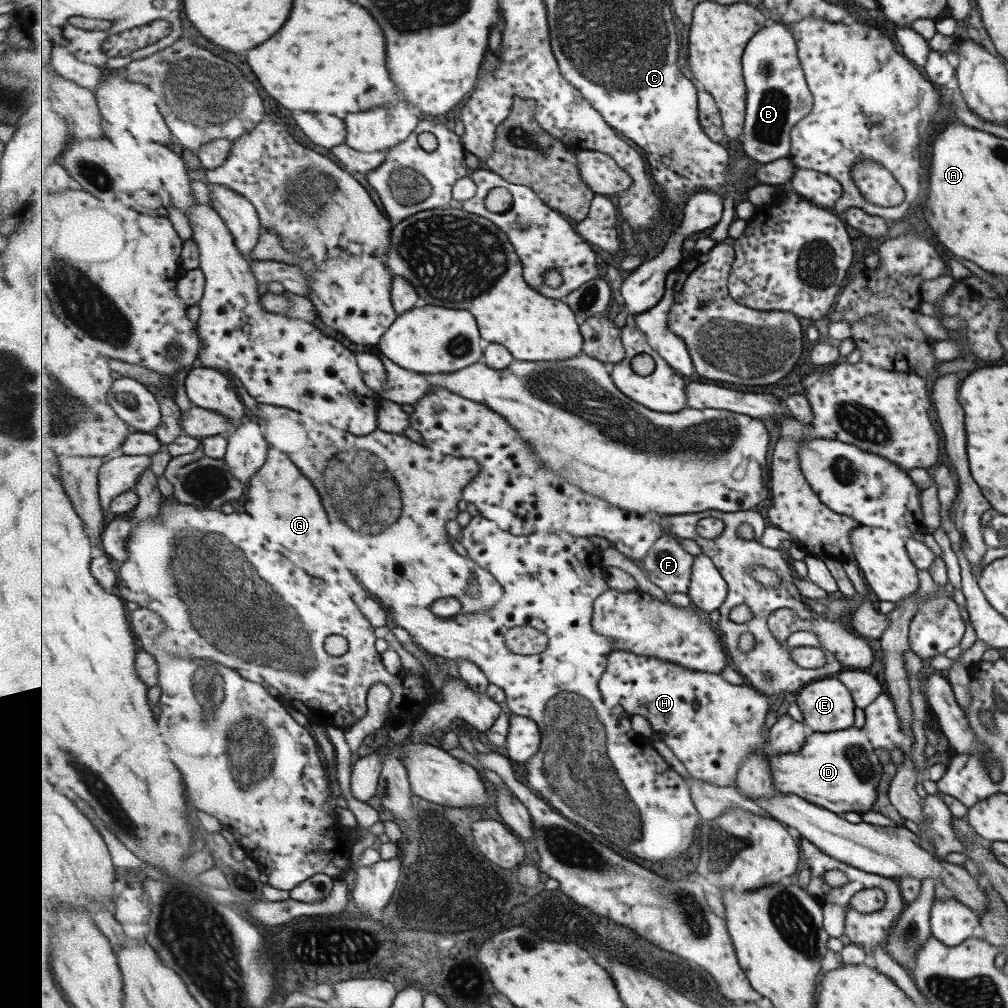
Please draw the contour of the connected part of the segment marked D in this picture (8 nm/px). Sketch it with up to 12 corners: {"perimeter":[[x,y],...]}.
{"perimeter":[[860,728],[768,754],[779,791],[836,815],[875,802],[882,764]]}

